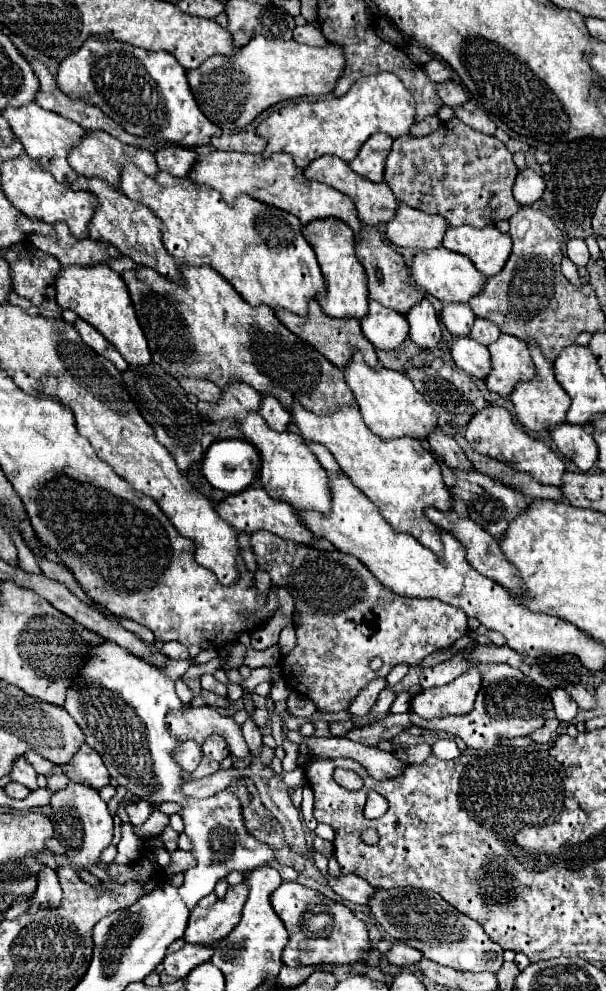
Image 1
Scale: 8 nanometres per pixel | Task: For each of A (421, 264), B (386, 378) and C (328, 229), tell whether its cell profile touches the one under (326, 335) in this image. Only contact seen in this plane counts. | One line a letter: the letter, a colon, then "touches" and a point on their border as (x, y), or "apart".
A: apart
B: touches (362, 356)
C: touches (330, 315)

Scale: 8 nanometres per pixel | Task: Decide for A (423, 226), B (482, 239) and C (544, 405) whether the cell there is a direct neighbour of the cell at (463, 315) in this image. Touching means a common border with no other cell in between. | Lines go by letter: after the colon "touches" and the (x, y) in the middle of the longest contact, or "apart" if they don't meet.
A: apart
B: apart
C: apart

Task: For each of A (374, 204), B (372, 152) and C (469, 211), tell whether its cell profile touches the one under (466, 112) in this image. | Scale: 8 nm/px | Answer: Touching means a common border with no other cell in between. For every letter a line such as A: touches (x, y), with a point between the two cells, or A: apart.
A: apart
B: apart
C: touches (472, 127)

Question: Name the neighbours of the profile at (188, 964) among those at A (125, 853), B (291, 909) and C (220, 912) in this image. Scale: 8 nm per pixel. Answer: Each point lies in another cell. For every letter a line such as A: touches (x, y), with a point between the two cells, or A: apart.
A: apart
B: apart
C: touches (198, 945)

